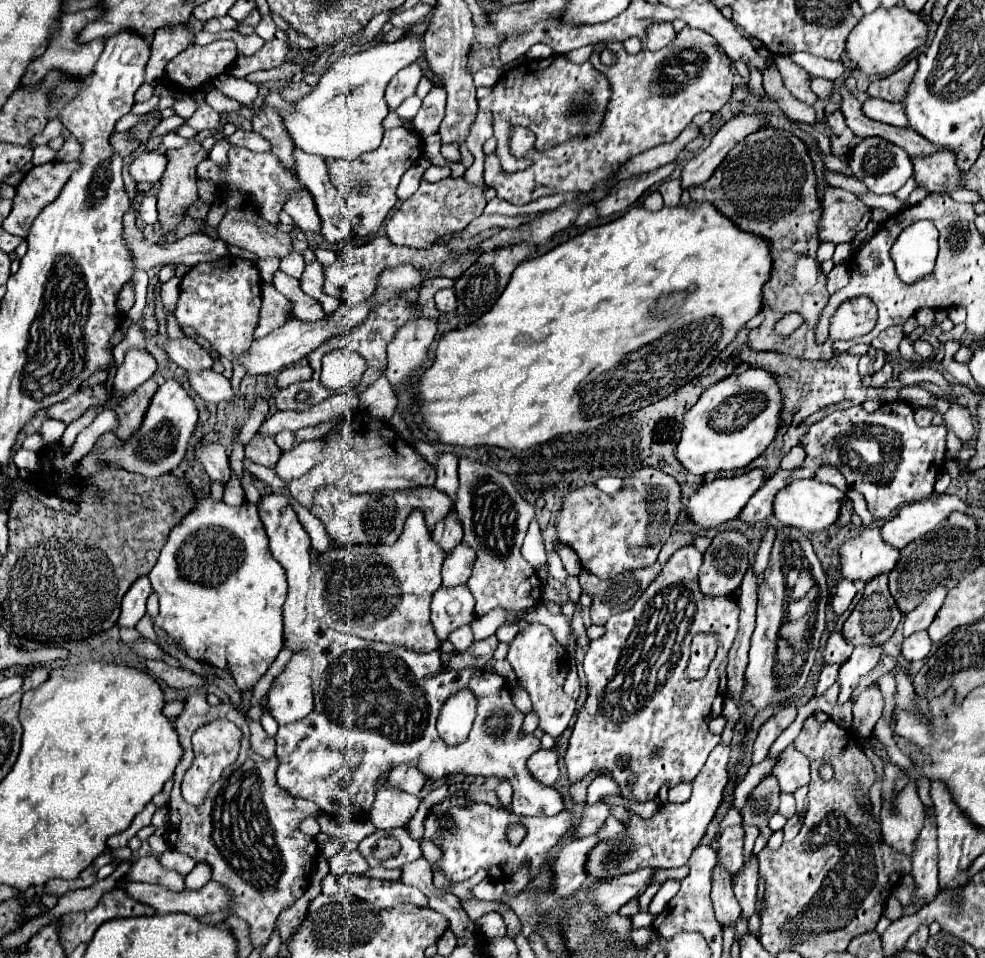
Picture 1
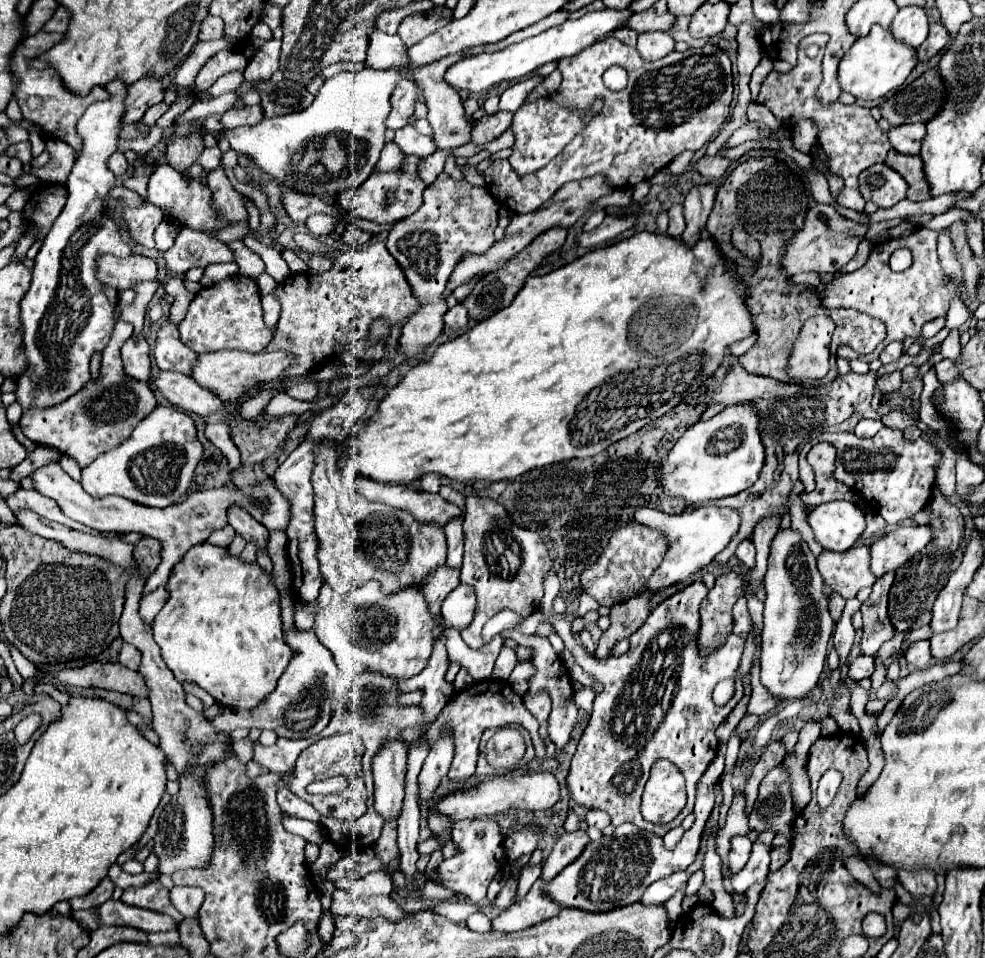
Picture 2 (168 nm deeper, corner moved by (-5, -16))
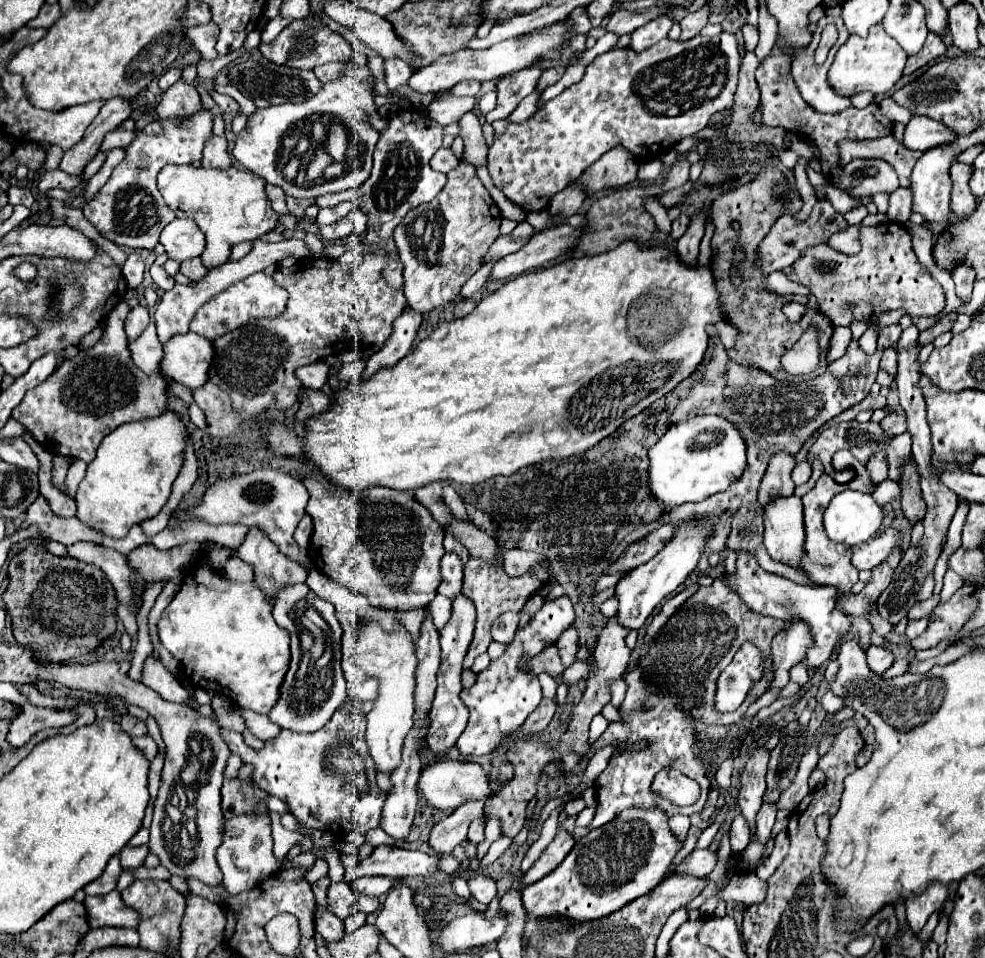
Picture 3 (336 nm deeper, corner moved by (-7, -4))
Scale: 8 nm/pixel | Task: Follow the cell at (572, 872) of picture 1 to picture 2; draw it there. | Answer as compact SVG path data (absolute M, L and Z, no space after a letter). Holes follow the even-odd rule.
M539 878L523 900L519 900L517 904L503 910L497 918L491 920L491 928L499 932L517 932L557 916L561 906L557 906L543 894L543 886L545 882Z

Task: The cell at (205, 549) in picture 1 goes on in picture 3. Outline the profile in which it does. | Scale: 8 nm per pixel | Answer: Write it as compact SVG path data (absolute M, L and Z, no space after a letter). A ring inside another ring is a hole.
M201 566L201 570L195 572L195 578L197 582L183 582L171 604L163 610L157 624L161 644L183 664L183 672L193 686L223 694L241 708L267 714L277 702L281 680L289 668L289 632L285 632L285 628L277 626L273 620L273 604L255 580L233 582L225 578L223 572L217 572L209 566Z

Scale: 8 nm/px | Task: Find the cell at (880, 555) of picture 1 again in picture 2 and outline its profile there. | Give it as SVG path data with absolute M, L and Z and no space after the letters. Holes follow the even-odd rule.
M857 546L843 554L823 550L817 556L823 584L845 600L853 598L861 588L873 586L875 576L869 568L869 556L869 546Z

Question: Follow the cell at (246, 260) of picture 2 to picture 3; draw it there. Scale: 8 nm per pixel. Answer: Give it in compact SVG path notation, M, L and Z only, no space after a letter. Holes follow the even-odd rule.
M167 164L157 176L157 188L177 218L193 218L207 236L207 248L201 254L207 268L223 264L233 244L261 238L277 226L277 212L273 212L271 202L267 200L265 180L253 172L239 172L237 168L205 170Z

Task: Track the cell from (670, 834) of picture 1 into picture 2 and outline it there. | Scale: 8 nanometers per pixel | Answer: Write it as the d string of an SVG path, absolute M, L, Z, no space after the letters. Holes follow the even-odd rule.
M717 754L697 786L695 824L683 834L683 838L673 850L667 850L657 834L639 830L635 824L621 824L615 828L611 836L603 836L601 840L589 842L575 862L563 868L563 872L559 872L551 882L547 882L547 894L551 896L551 900L555 900L555 904L563 908L579 908L585 912L609 912L611 908L621 908L639 902L647 886L651 886L655 880L667 878L669 874L691 866L699 850L701 832L713 810L715 786L719 784L723 768L725 756Z

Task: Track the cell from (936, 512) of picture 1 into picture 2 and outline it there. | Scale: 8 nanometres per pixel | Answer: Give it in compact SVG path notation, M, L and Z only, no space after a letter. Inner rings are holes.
M897 526L893 532L881 536L871 544L871 572L881 578L889 570L897 570L931 542L931 528L927 526Z

